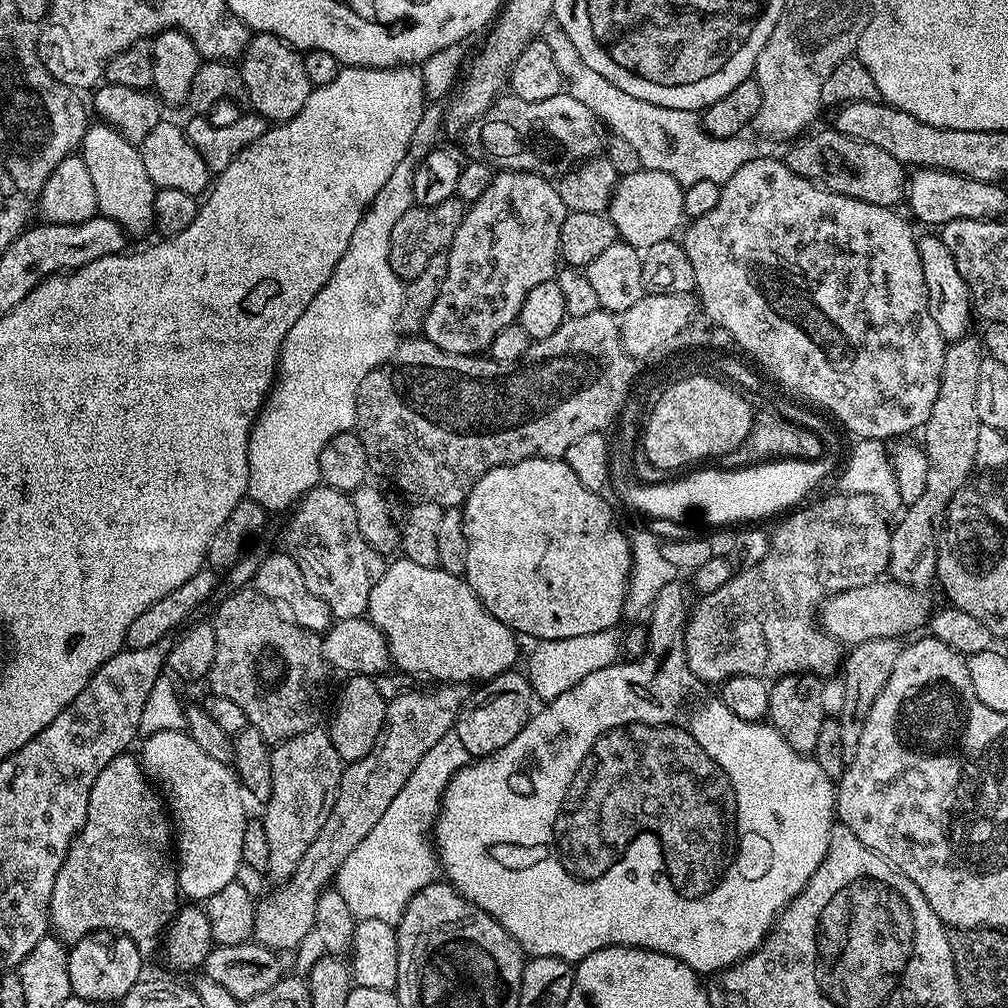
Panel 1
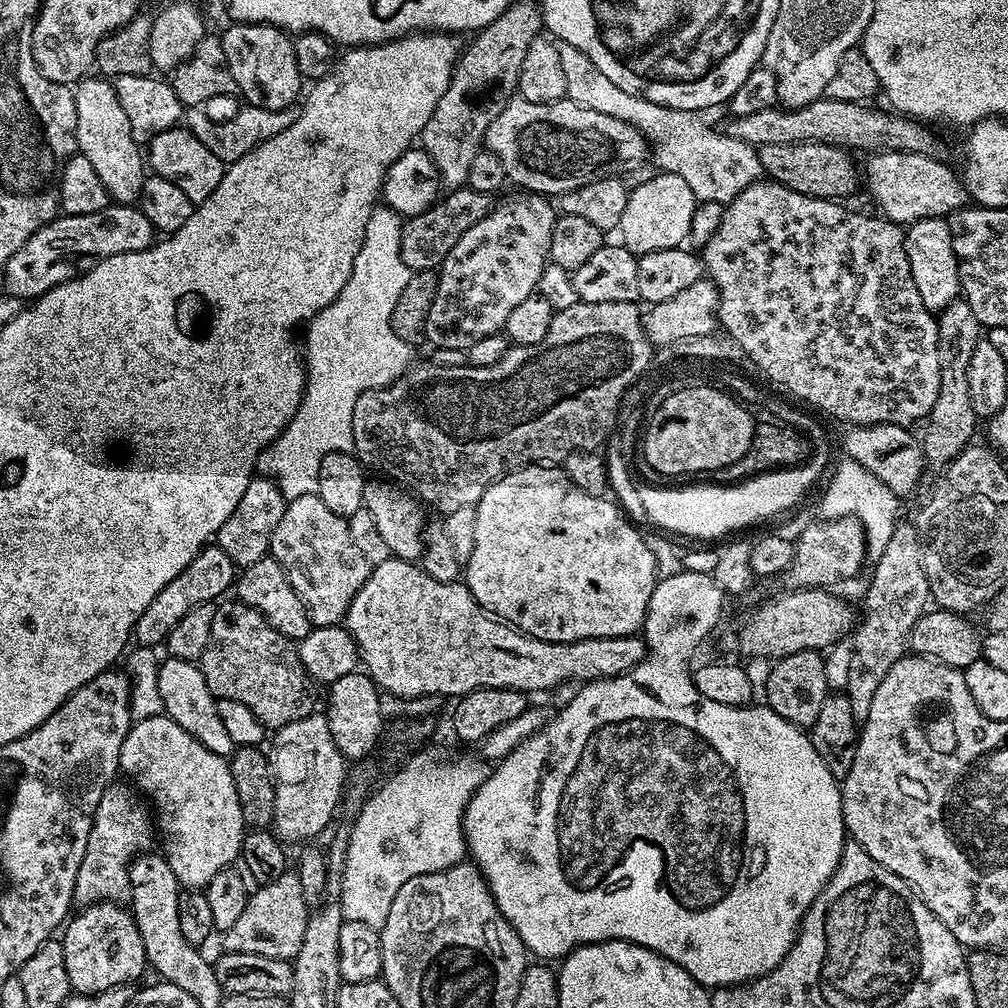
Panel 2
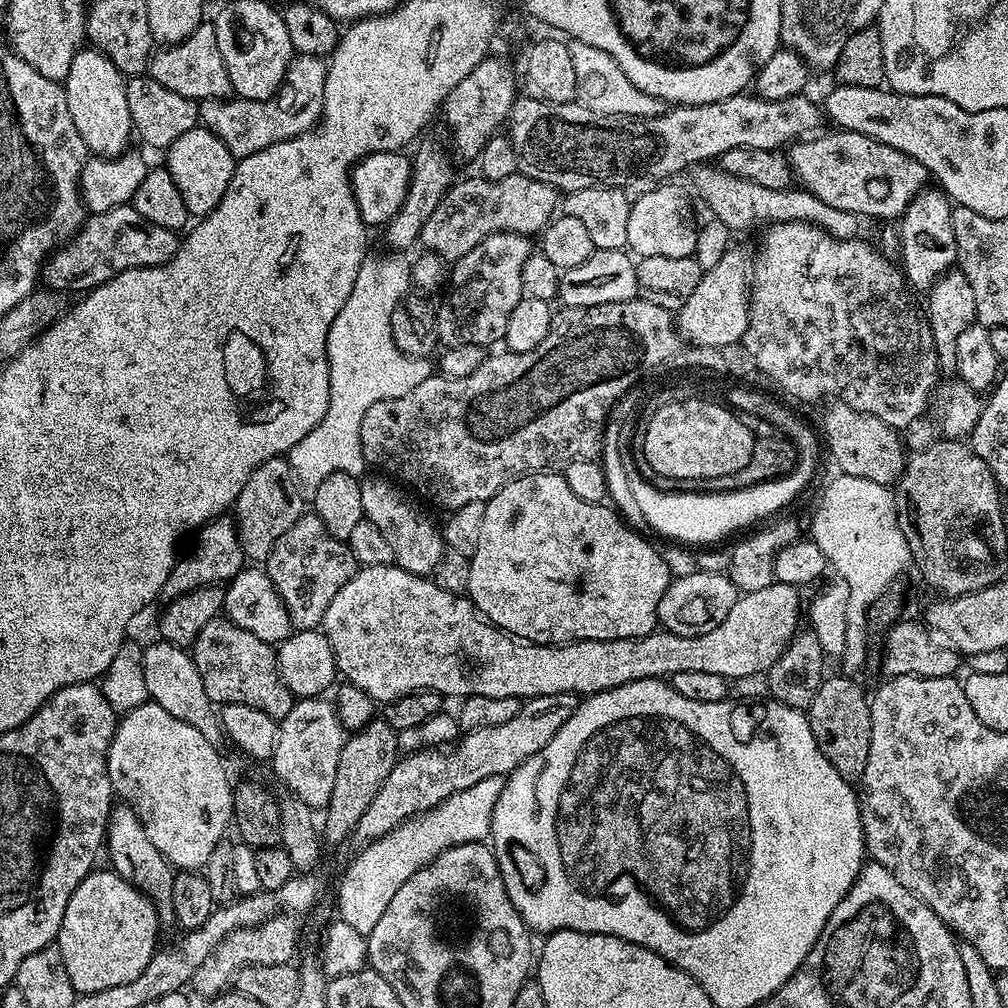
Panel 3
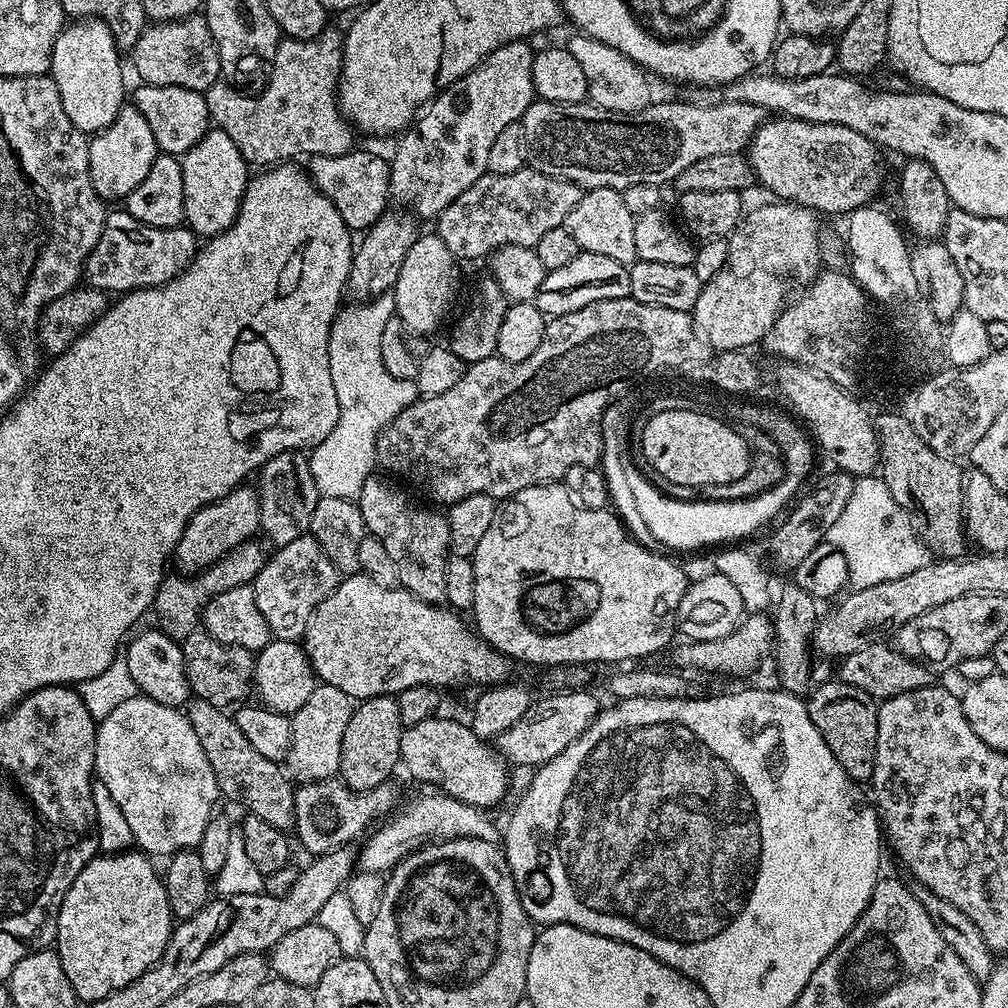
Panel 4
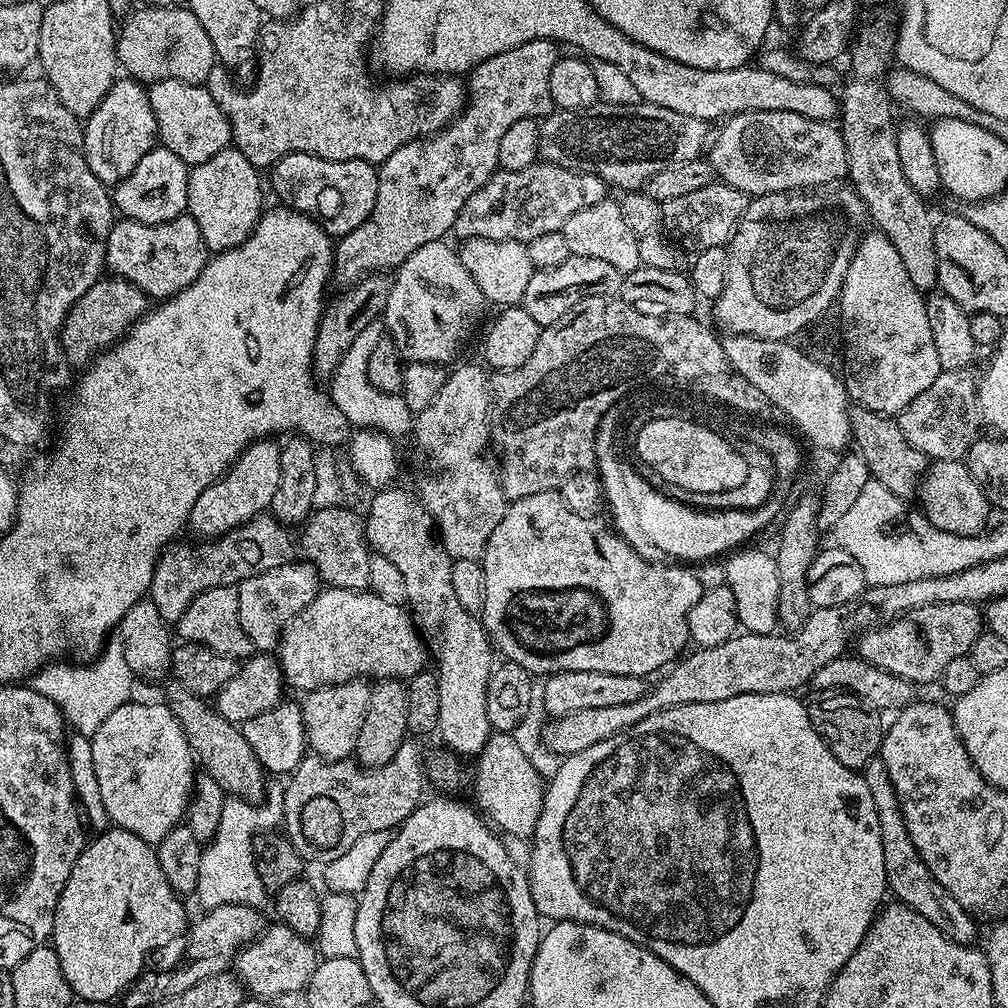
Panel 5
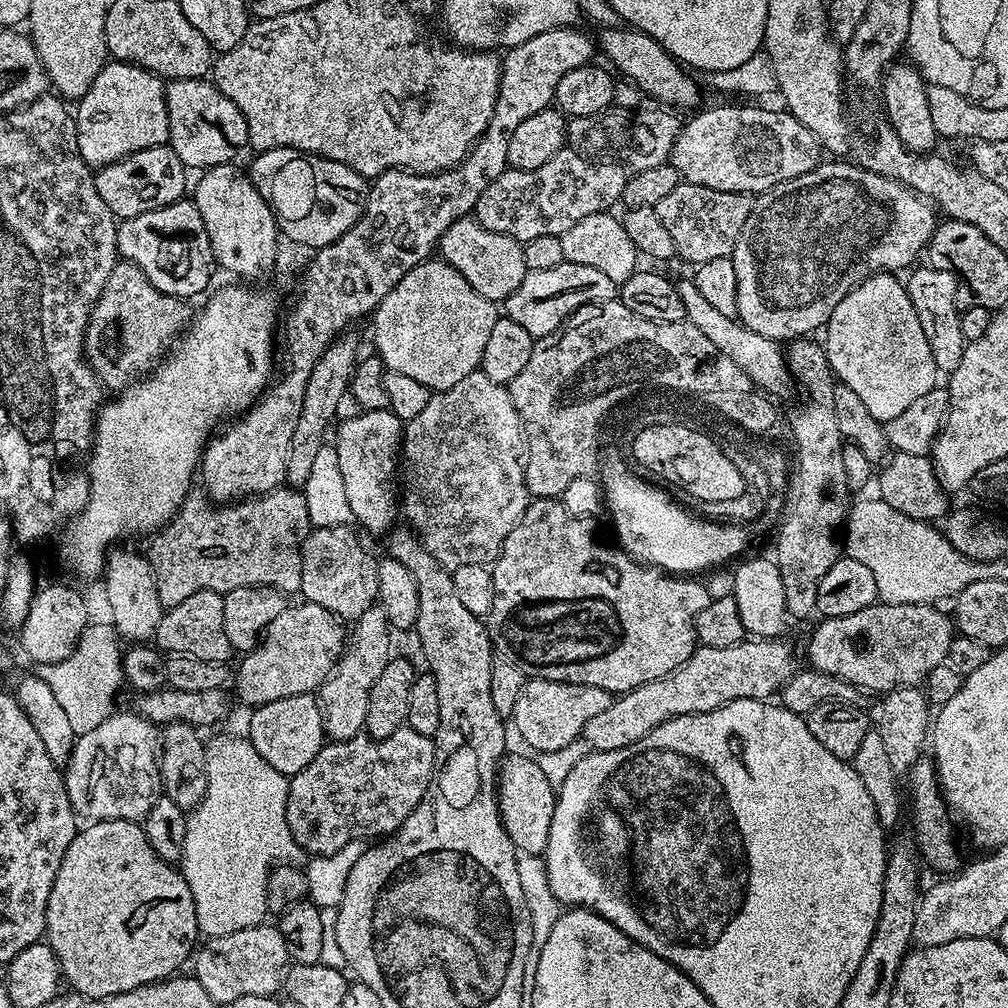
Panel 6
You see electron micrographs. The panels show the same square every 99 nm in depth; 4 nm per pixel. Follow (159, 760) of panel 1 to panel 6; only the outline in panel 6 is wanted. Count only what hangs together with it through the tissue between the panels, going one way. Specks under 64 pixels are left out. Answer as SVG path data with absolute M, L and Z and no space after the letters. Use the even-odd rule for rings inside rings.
M117 710L112 713L102 726L95 730L86 730L86 734L77 736L76 744L63 769L66 794L70 798L70 806L77 817L89 816L89 821L97 820L135 820L143 822L146 814L150 814L150 806L161 795L160 766L158 763L158 728L151 720L145 720L131 711Z

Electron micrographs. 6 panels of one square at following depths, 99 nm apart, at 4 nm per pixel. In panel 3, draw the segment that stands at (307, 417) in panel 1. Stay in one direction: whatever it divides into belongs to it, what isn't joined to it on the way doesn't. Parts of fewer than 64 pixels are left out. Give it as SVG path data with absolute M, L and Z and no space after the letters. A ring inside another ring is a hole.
M373 255L371 258L365 259L363 266L358 270L358 278L354 282L354 290L350 290L350 298L346 298L346 306L342 306L342 310L338 310L338 318L334 318L334 322L330 326L330 334L328 335L330 402L328 403L328 409L322 418L322 422L318 422L318 426L314 426L314 430L310 430L310 434L306 434L306 438L302 438L302 442L298 442L298 446L294 446L286 453L288 465L292 467L292 475L295 476L296 483L301 489L314 490L318 486L322 486L322 482L326 482L326 478L330 478L330 474L334 474L335 472L339 472L345 476L359 477L366 468L364 455L362 454L362 438L360 437L360 431L362 430L362 414L366 414L366 410L370 410L370 406L374 406L374 402L378 402L379 400L389 400L390 398L402 398L402 394L410 394L410 390L414 390L414 386L419 386L422 382L426 382L426 378L430 378L434 375L434 364L431 359L422 356L406 355L402 350L398 350L398 346L392 337L390 318L394 314L396 307L400 304L400 301L409 295L410 285L412 284L412 270L409 261L407 259L404 261L403 258L400 257L403 255L392 255L396 256L374 257L375 255Z

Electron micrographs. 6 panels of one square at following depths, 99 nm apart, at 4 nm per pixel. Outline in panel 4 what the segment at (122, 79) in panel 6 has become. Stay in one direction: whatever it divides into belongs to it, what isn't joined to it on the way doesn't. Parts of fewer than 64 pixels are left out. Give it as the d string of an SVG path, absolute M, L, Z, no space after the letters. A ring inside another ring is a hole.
M135 106L121 108L118 118L114 118L108 128L89 139L88 149L90 182L94 182L94 190L106 202L127 201L128 195L146 179L146 174L150 174L150 166L154 166L158 155L150 125Z

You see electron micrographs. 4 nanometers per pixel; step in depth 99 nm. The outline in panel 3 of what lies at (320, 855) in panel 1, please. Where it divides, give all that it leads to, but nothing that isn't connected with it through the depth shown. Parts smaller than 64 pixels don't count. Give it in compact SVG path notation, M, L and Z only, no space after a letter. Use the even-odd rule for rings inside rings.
M277 914L271 920L262 922L257 928L236 928L194 970L190 981L190 988L193 988L203 998L211 998L220 995L233 983L238 970L246 966L274 966L275 964L287 964L293 959L296 952L296 924L291 915Z

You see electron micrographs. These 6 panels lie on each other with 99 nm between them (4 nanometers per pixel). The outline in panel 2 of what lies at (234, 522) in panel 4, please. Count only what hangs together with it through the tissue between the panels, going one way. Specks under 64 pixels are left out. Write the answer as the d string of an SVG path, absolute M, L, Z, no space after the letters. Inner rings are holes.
M215 546L204 548L196 555L194 562L190 562L190 566L186 566L186 570L178 574L178 578L166 582L166 586L158 590L158 594L154 594L154 602L150 602L150 606L146 606L142 614L138 614L138 622L134 629L135 643L141 648L156 648L163 645L170 630L174 630L174 626L182 622L183 616L194 610L194 606L211 604L227 597L235 585L237 575L237 566L230 562L226 550Z

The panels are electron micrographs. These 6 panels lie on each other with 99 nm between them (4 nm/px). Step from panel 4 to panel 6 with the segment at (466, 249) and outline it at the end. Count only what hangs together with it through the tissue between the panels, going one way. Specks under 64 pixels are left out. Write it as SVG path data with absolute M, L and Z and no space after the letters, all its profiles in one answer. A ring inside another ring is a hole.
M565 146L550 162L538 166L538 170L509 168L498 174L498 178L482 190L474 219L486 230L494 230L494 234L506 234L521 242L561 236L574 222L582 222L582 218L590 218L590 214L615 209L615 204L621 203L629 177L623 164L590 160Z

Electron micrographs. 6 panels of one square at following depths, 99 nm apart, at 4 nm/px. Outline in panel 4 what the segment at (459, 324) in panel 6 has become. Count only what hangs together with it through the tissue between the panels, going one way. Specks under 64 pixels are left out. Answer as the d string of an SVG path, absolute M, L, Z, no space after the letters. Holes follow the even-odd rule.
M417 235L414 246L410 246L410 254L406 254L406 262L402 262L402 271L398 274L394 289L395 315L411 332L429 334L443 322L444 315L451 310L460 292L460 268L461 261L450 254L450 249L440 236Z

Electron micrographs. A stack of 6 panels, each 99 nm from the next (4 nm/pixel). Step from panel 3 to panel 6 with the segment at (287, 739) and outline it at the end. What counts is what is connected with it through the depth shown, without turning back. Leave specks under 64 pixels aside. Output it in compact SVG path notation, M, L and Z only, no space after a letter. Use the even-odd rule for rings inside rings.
M379 606L367 608L354 622L353 630L346 647L336 660L336 667L324 679L318 689L320 713L324 719L324 731L332 740L349 740L351 736L361 735L366 706L370 706L370 686L374 686L374 678L382 674L382 666L390 658L388 647L392 640L388 637L390 625L384 609Z

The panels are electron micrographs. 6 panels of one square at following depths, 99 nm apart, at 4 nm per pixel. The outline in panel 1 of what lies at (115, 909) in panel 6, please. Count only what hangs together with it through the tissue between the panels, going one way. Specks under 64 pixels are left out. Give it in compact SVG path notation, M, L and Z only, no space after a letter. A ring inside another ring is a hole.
M89 934L85 940L77 940L68 948L70 966L70 986L73 996L86 998L90 1002L102 1002L105 1006L115 1005L124 995L140 983L144 960L140 957L141 945L129 936L117 935L107 944L95 935Z

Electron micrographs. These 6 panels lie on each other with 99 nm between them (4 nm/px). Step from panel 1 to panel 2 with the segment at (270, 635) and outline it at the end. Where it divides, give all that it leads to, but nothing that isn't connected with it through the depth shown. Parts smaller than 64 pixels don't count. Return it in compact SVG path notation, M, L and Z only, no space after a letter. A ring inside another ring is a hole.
M228 598L216 604L214 622L210 626L210 642L198 663L208 683L208 689L217 700L242 702L242 706L254 710L254 718L258 718L258 722L262 722L265 729L281 728L290 722L298 722L298 718L313 715L317 711L318 688L302 666L299 647L290 638L274 630L274 626L266 622L261 612L241 604L239 599Z

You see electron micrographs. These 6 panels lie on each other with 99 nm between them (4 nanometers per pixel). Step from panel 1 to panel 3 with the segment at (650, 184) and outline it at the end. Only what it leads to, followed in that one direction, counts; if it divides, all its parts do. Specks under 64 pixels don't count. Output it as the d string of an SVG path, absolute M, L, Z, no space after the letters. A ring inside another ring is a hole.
M676 182L657 183L650 194L632 204L630 222L626 222L626 238L628 248L637 257L686 258L696 251L698 224L692 221L693 197L688 197L678 185L672 183Z

